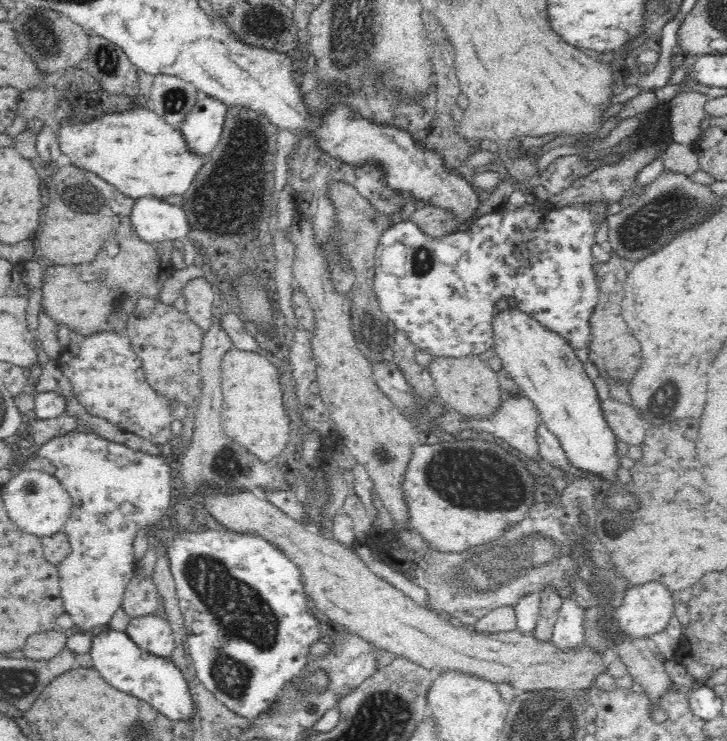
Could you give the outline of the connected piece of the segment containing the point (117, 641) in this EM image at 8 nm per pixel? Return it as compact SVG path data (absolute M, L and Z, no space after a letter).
M113 629L92 637L89 653L93 662L92 668L99 672L108 685L141 698L173 722L191 720L194 707L190 686L170 658L159 657L141 649L128 633Z

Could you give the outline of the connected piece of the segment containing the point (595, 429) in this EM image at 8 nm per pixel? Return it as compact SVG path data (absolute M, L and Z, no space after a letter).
M518 306L496 312L491 323L496 358L519 386L521 393L533 402L540 421L560 439L571 465L593 472L615 485L619 481L616 470L620 468L617 461L618 440L602 417L600 399L593 381L568 339Z

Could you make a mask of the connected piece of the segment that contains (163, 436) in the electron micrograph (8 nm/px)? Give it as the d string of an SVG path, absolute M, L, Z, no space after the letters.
M74 329L69 336L70 342L58 360L61 363L61 370L68 379L73 398L82 405L86 413L106 420L118 429L134 426L138 428L138 424L142 422L140 430L128 432L150 438L150 442L154 444L164 445L164 442L168 443L170 438L175 437L170 429L174 422L170 404L160 406L164 404L164 398L150 388L142 374L140 360L126 336L118 336L114 332L98 332L98 336L83 335Z

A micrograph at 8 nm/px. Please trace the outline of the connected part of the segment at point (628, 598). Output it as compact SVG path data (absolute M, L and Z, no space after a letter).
M656 580L637 584L634 588L631 586L623 596L622 604L614 610L614 623L632 637L648 637L660 632L674 617L677 594L666 584Z

